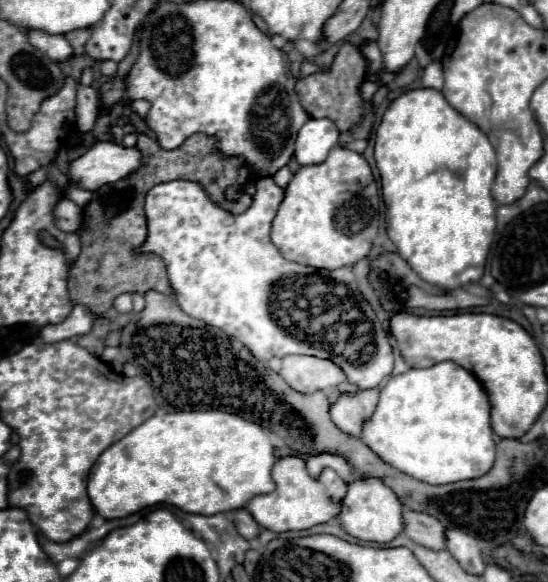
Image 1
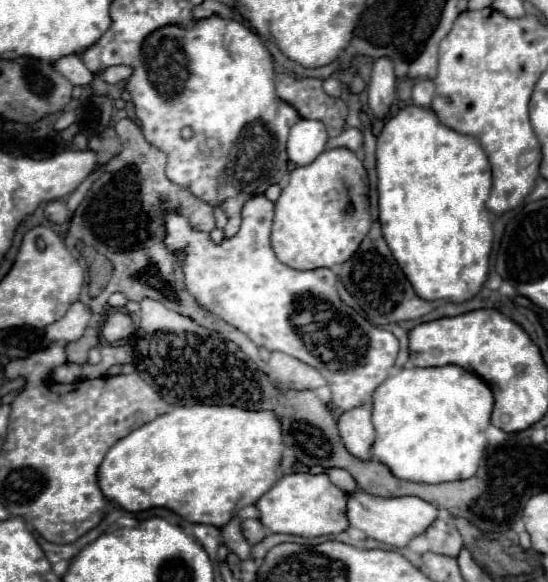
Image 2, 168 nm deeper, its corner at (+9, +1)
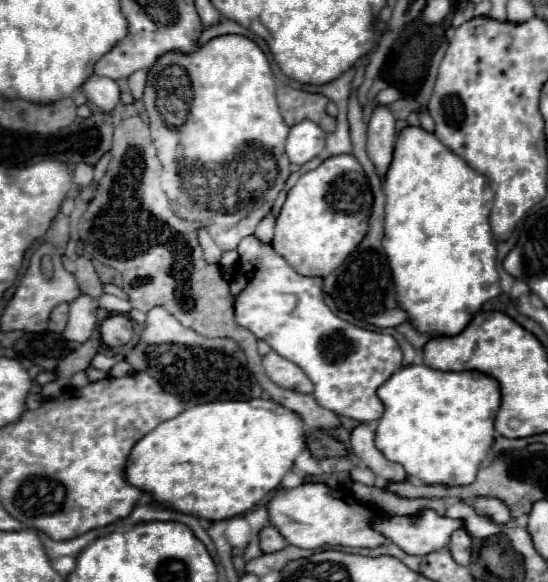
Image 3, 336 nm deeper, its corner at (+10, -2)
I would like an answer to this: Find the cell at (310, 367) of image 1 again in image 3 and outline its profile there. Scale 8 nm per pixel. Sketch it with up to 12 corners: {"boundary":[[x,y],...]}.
{"boundary":[[276,351],[264,355],[268,379],[284,389],[312,393],[314,385],[296,363]]}

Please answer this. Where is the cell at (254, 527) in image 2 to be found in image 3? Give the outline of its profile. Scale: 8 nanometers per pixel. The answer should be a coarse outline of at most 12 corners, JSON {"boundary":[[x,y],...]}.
{"boundary":[[276,527],[262,529],[260,547],[264,553],[280,551],[288,541]]}

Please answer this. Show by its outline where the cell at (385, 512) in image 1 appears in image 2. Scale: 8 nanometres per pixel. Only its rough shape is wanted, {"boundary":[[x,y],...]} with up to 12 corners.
{"boundary":[[417,496],[347,498],[351,528],[405,546],[439,516]]}

